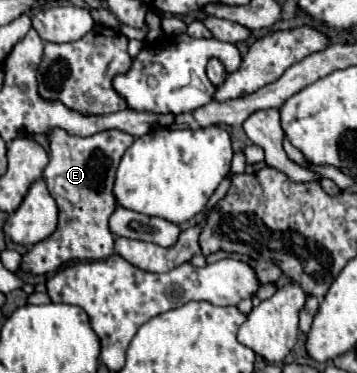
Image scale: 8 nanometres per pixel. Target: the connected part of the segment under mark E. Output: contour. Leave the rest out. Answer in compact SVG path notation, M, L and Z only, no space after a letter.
M50 131L50 163L44 169L44 181L50 189L50 195L58 203L58 229L44 241L32 245L24 257L22 257L22 269L32 271L34 275L46 275L56 271L62 263L72 261L72 259L82 259L82 261L92 261L92 259L106 259L108 255L114 253L114 235L108 231L108 215L112 215L116 207L116 199L112 195L114 187L114 173L116 167L124 155L124 151L132 145L134 137L122 131L100 131L90 137L76 137L68 135L66 131Z

